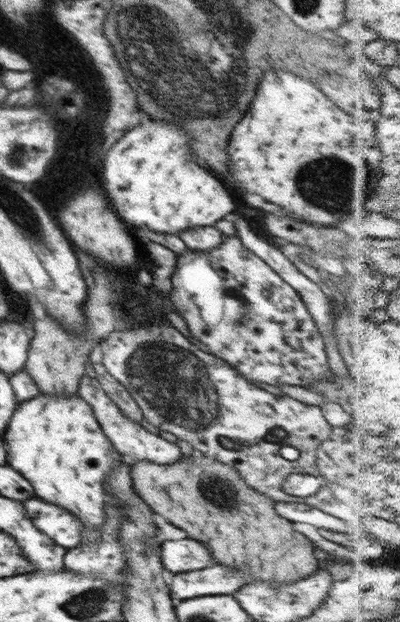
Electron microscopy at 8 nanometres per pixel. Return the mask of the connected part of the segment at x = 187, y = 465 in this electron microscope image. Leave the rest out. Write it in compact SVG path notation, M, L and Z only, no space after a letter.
M183 457L173 465L157 465L150 461L131 461L132 482L134 492L155 513L167 519L171 525L179 529L187 529L187 537L201 541L209 547L213 559L223 563L225 567L245 571L251 575L253 581L277 582L277 584L291 584L303 580L320 569L322 563L315 559L315 547L305 535L297 535L287 519L281 519L273 513L275 501L265 497L257 491L249 491L245 481L237 471L229 469L227 465L207 459L207 457Z

